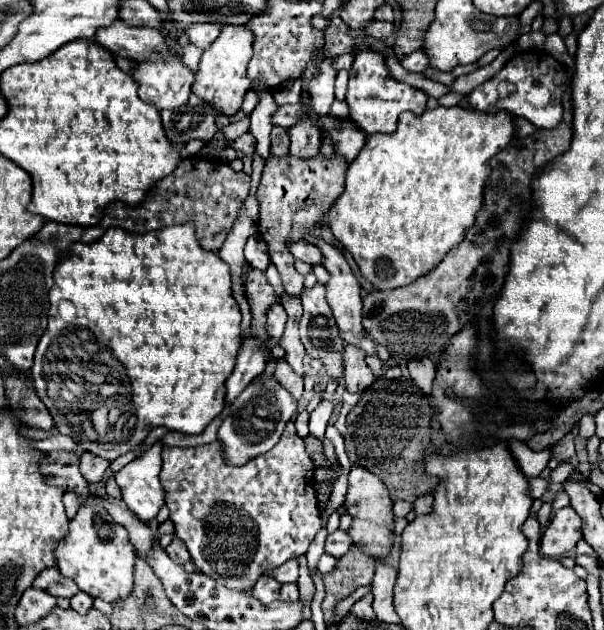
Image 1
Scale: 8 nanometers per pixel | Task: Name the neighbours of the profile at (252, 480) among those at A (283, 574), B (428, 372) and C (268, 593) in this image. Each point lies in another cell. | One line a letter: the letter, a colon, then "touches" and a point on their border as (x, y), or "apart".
A: touches (284, 562)
B: apart
C: touches (257, 579)

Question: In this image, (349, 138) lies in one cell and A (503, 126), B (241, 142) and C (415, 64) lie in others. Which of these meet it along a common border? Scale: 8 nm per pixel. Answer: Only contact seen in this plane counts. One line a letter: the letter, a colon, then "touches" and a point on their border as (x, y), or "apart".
A: touches (360, 149)
B: apart
C: apart

